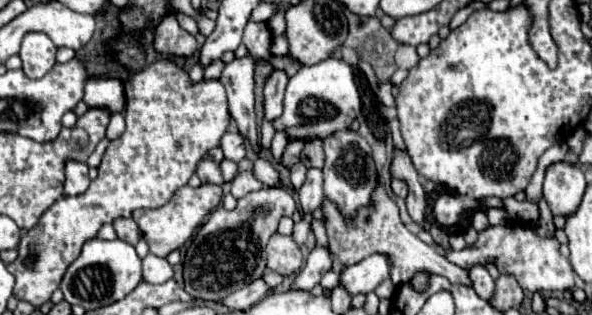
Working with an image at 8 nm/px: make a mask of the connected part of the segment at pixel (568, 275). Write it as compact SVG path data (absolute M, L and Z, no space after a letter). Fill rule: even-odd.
M489 225L479 231L477 243L465 245L465 249L455 251L449 249L445 255L451 263L469 269L473 265L489 265L495 263L497 269L505 275L513 275L521 289L539 293L539 291L565 291L573 287L573 267L559 253L559 241L555 237L541 237L533 227L523 225Z

